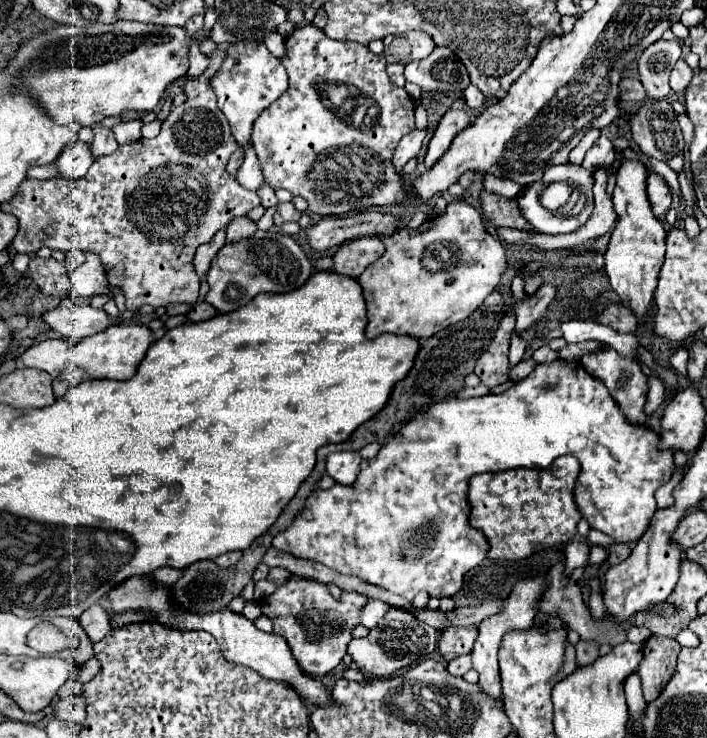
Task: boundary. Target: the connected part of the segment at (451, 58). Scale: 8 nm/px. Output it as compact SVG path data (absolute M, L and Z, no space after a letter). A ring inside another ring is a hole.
M437 46L427 58L413 60L405 66L407 82L417 84L425 92L461 94L469 84L469 74L463 62L445 46Z

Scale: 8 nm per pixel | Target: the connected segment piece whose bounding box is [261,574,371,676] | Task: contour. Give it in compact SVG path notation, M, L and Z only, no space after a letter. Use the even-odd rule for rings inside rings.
M293 574L263 600L261 610L273 620L273 632L289 642L299 666L311 676L325 676L345 656L347 644L353 640L353 628L359 624L361 612L369 600L367 594L345 590L341 592L341 598L333 598L323 582Z

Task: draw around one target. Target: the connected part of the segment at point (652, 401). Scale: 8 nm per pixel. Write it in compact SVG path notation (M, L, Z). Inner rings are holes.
M649 376L649 394L645 404L645 414L653 414L665 400L665 388L663 382L657 376Z

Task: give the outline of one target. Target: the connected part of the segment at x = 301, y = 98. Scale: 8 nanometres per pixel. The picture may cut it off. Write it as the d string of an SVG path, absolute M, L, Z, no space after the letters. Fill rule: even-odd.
M311 24L297 28L291 36L287 36L285 44L287 56L281 58L281 62L289 76L289 88L257 118L251 134L251 144L259 156L265 182L273 188L285 188L293 196L305 198L309 210L319 216L345 216L361 208L393 206L405 202L409 194L403 186L403 176L397 172L391 158L399 140L415 128L415 104L411 102L405 88L399 88L389 80L385 72L385 56L373 54L369 48L357 42L331 40L323 30ZM335 84L353 84L363 96L375 100L379 114L373 130L357 130L339 118L339 110L335 110L331 96L331 88Z

